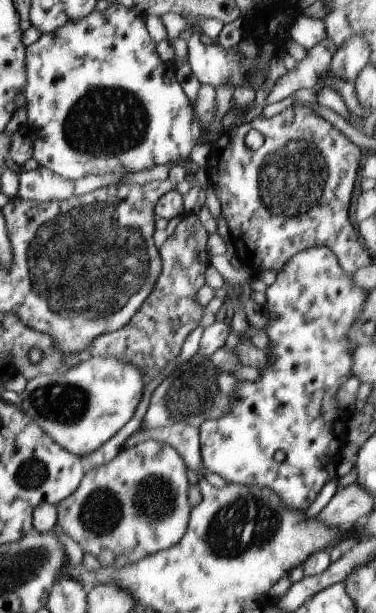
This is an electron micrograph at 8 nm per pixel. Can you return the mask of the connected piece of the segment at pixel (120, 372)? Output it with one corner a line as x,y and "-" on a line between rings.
93,358
85,362
75,363
69,370
55,372
55,374
39,375
27,381
21,396
20,408
37,422
37,426
61,448
71,452
73,456
85,457
101,448
110,438
113,438
129,420
131,420
141,397
146,390
143,374
137,366
129,362
121,362
117,358

